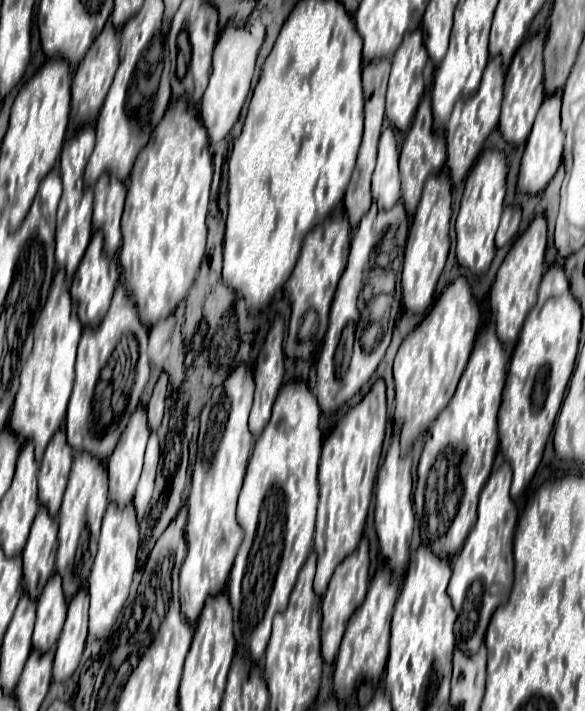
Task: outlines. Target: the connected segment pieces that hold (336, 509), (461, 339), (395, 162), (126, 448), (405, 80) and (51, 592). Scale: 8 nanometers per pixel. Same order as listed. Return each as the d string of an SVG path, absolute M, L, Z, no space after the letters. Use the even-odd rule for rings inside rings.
M377 380L377 384L371 388L371 392L361 400L361 404L353 406L335 426L335 430L327 436L327 440L323 442L323 452L321 452L321 464L319 464L319 484L321 484L321 498L319 498L319 514L317 514L317 530L315 530L315 554L317 554L317 574L315 574L315 592L319 594L319 598L325 594L325 588L329 586L329 580L337 568L337 564L341 564L341 560L345 560L345 556L349 556L361 536L363 536L363 530L365 530L365 520L367 520L367 512L369 512L369 504L371 504L371 498L373 498L373 488L375 488L375 480L377 480L377 470L379 470L379 462L381 462L381 450L383 450L383 440L385 440L385 426L387 426L387 402L385 402L385 382L383 380Z
M455 280L429 310L427 318L403 340L395 356L395 422L401 434L401 452L411 452L415 440L431 428L433 420L443 412L453 398L457 380L469 360L477 332L481 326L481 312L473 300L467 280Z
M383 130L379 140L377 168L373 172L373 200L379 210L391 210L399 198L399 150L395 144L395 134L391 130Z
M139 406L119 438L119 444L113 456L107 462L109 472L109 500L119 508L125 508L133 502L135 488L143 470L143 454L149 440L147 414Z
M415 30L405 36L403 44L393 56L393 66L391 66L391 78L389 78L389 90L387 90L387 118L393 122L393 126L399 132L407 132L411 128L413 116L417 112L417 104L421 102L421 96L425 94L425 88L429 82L425 82L425 68L429 64L429 54L423 44L423 34L421 30Z
M53 574L41 598L37 600L37 622L35 622L35 632L33 632L33 648L39 654L45 654L55 648L65 616L67 616L67 602L61 590L61 578L59 574Z

